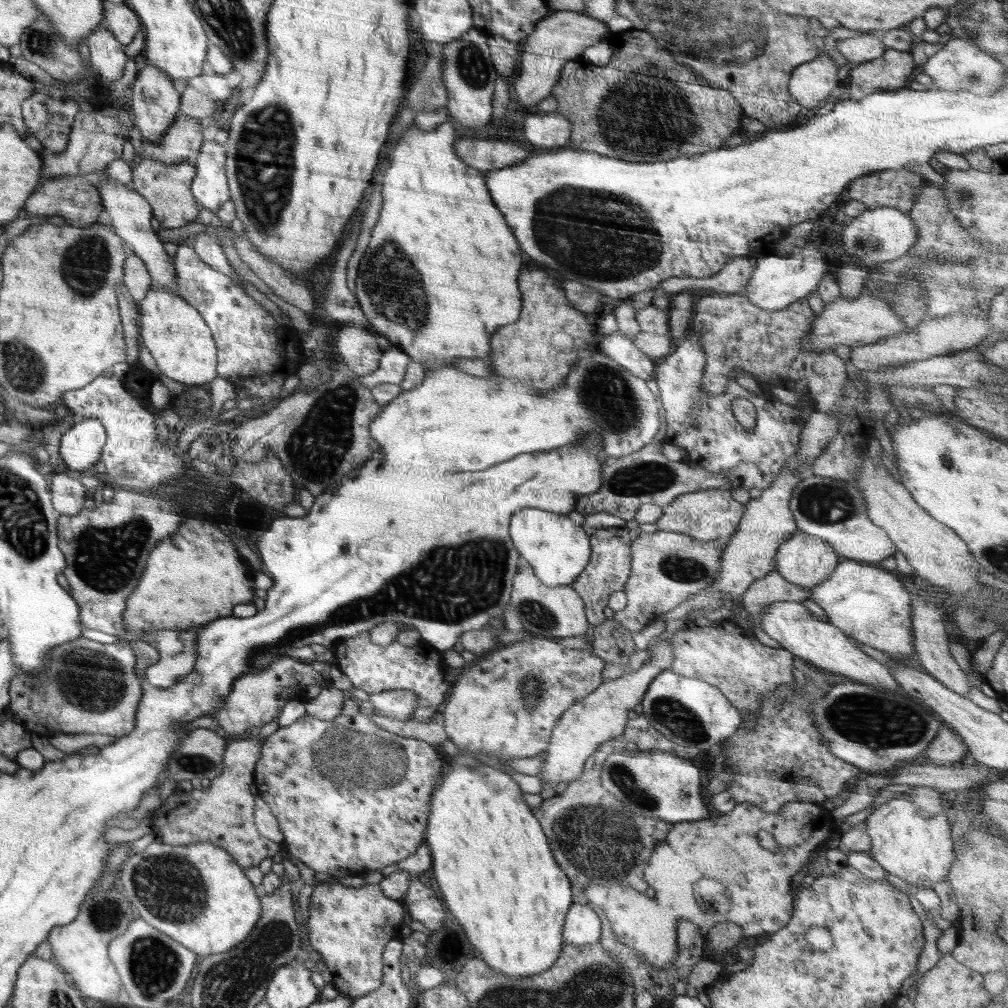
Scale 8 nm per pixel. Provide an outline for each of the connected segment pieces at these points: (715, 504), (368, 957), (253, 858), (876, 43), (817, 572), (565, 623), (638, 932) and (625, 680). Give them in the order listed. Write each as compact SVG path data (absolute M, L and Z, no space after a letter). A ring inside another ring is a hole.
M726 488L708 489L687 493L677 497L662 508L662 517L656 521L658 531L670 531L691 536L701 541L711 541L730 537L738 529L744 515L745 506L734 500Z
M320 882L314 888L308 907L309 916L306 924L310 934L310 945L322 956L326 967L332 973L332 984L342 995L353 999L376 991L383 983L383 953L386 946L399 937L399 930L403 926L406 915L405 908L397 899L388 898L379 884L367 884L364 887L346 887L340 883L328 886Z
M251 736L227 744L223 754L223 771L219 777L211 780L211 785L207 790L184 792L176 788L166 801L163 801L151 814L153 832L162 838L162 843L172 846L196 844L198 842L212 843L228 852L243 869L258 866L264 858L272 857L276 853L284 854L282 843L271 841L258 832L253 817L255 798L250 794L249 786L253 782L256 763L261 760L264 741L265 739L258 736Z
M874 32L864 33L858 38L835 42L834 47L852 67L878 58L887 50L886 45L881 42L879 34L874 34Z
M798 530L780 545L776 553L776 562L776 571L782 578L802 589L810 590L832 576L837 564L841 563L841 557L829 542Z
M530 565L520 567L514 575L510 609L522 622L523 631L531 635L560 639L580 636L589 630L582 598L569 585L548 587L542 584Z
M792 800L775 813L764 812L752 803L737 804L730 812L722 816L712 817L710 815L704 820L673 823L666 840L656 846L644 869L645 881L648 886L654 888L656 899L650 899L648 895L630 886L618 886L617 884L587 886L585 895L590 904L595 904L606 915L618 944L624 944L636 950L640 958L644 960L644 964L652 966L653 969L666 970L666 968L672 968L672 962L676 960L680 952L676 945L678 919L692 922L703 939L706 939L708 932L716 925L716 919L718 919L718 924L732 921L736 926L740 926L743 942L745 942L744 938L756 937L763 940L784 928L794 908L790 889L792 878L802 870L811 853L826 840L827 836L834 837L838 834L840 833L836 834L836 825L831 813L818 803ZM760 831L768 831L776 839L778 851L768 850L759 843L757 834ZM703 877L718 880L720 884L724 884L726 890L732 892L732 904L728 912L720 912L716 916L716 914L706 914L700 909L692 893L692 886L696 880Z
M664 635L653 639L650 642L652 655L648 662L637 671L627 669L621 677L604 681L594 692L588 693L584 698L577 700L562 716L558 719L547 746L546 756L542 765L542 777L540 780L546 780L552 784L559 782L571 783L579 778L583 773L586 761L592 756L600 744L604 744L613 738L621 736L626 728L628 720L628 711L638 704L648 685L671 665L674 653L672 652L670 641Z

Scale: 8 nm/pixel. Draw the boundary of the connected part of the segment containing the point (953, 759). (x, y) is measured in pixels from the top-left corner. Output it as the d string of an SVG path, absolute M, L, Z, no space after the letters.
M946 725L937 733L936 738L925 748L923 761L936 766L958 764L958 761L969 752L964 739Z

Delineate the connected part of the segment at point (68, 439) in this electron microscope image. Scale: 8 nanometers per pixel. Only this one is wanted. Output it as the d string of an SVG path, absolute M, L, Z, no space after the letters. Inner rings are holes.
M97 418L79 419L61 437L60 457L73 471L87 473L102 460L107 433L102 421Z

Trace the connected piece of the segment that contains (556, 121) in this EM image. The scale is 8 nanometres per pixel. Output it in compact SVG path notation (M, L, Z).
M531 111L524 116L523 122L524 138L532 144L550 148L550 146L564 146L570 140L570 121L556 112Z

